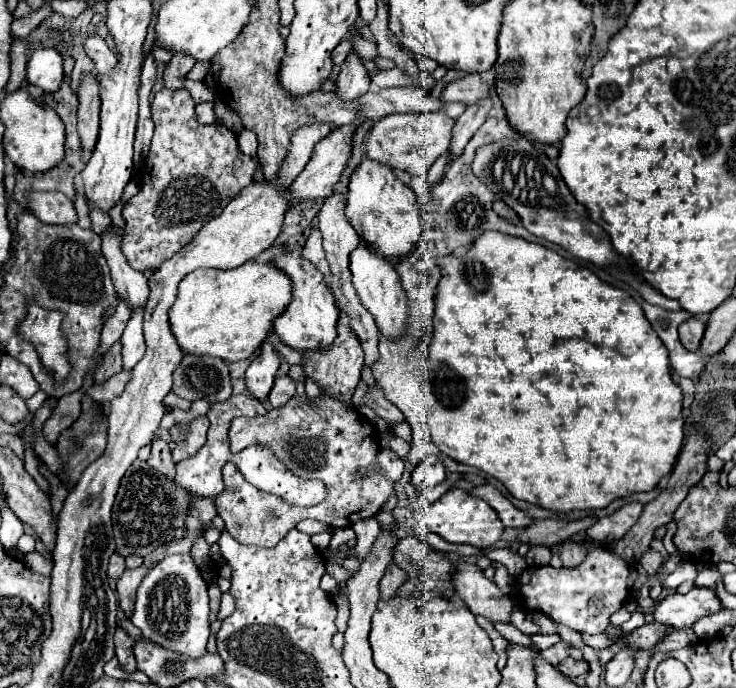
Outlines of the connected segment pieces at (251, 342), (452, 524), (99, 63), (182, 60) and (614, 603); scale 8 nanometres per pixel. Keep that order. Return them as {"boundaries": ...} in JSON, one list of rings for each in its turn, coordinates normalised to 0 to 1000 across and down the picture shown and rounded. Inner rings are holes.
{"boundaries":[[[[336,379],[322,391],[268,391],[243,411],[240,438],[230,449],[232,481],[240,499],[254,513],[279,513],[303,525],[327,525],[352,513],[357,496],[365,490],[371,467],[387,452],[395,438],[395,406],[390,397],[368,382]]],[[[613,711],[607,714],[591,734],[586,734],[583,740],[575,743],[575,760],[594,775],[596,781],[602,781],[610,789],[626,792],[645,792],[645,795],[670,795],[681,778],[683,778],[683,760],[675,751],[675,746],[670,746],[670,740],[664,740],[664,734],[648,722],[637,722],[635,714],[629,711]]],[[[129,48],[113,57],[113,71],[115,71],[118,83],[126,89],[126,94],[129,94],[129,100],[132,100],[135,109],[145,106],[148,100],[154,100],[154,92],[159,92],[156,89],[156,77],[145,68],[143,57],[137,57]]],[[[235,77],[235,86],[232,92],[227,94],[224,100],[224,128],[232,131],[246,129],[249,126],[249,118],[243,112],[251,112],[265,94],[265,86],[251,80],[251,77]]],[[[800,795],[800,810],[781,827],[751,827],[724,824],[711,830],[705,839],[705,859],[713,882],[724,888],[738,888],[749,894],[757,906],[770,908],[781,917],[792,917],[800,923],[819,920],[827,908],[827,894],[844,885],[846,874],[855,868],[852,856],[855,821],[849,815],[838,815],[827,798]]]]}

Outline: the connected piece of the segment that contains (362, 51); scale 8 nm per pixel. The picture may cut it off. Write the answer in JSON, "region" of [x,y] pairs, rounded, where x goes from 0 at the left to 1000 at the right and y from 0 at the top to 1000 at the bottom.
{"region":[[[482,51],[482,54],[477,54],[477,63],[480,63],[480,68],[485,71],[485,77],[488,77],[493,86],[510,89],[510,83],[512,83],[512,68],[510,68],[504,60],[488,57],[488,54]]]}

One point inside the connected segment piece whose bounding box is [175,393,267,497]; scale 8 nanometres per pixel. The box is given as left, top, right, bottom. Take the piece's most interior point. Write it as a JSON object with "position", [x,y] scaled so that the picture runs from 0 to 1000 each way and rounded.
{"position":[273,690]}

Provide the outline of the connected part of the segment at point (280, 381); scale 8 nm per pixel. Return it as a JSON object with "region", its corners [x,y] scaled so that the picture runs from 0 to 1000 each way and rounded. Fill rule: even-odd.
{"region":[[[376,548],[371,557],[371,565],[365,571],[365,589],[382,592],[401,574],[401,554],[395,548]]]}

